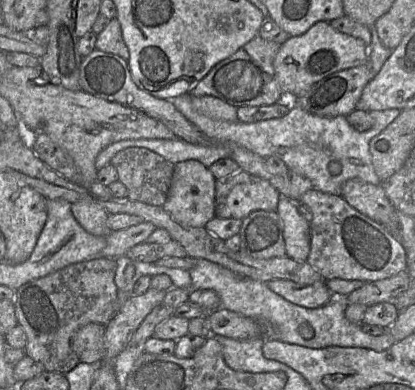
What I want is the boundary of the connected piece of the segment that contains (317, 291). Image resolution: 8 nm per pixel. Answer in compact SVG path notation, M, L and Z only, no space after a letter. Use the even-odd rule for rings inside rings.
M274 279L266 284L286 300L307 308L323 306L334 296L325 281L305 285L288 279Z

